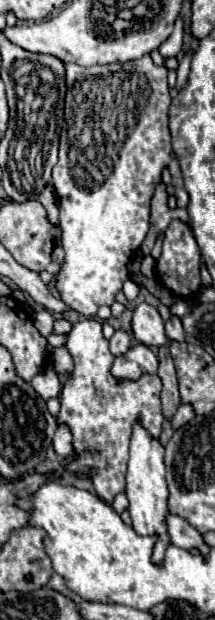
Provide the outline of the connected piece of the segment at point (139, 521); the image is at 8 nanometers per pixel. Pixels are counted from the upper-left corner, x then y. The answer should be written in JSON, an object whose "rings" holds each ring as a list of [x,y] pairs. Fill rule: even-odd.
{"rings":[[[140,422],[132,426],[130,438],[130,458],[128,458],[128,472],[126,472],[126,496],[128,496],[128,510],[132,516],[132,526],[138,534],[158,534],[158,542],[154,546],[154,562],[164,560],[166,546],[170,542],[168,530],[164,526],[164,518],[168,516],[168,488],[164,480],[164,446],[158,438],[154,438]]]}

